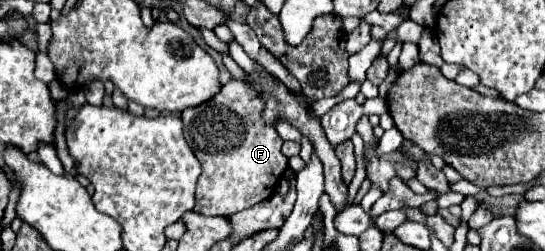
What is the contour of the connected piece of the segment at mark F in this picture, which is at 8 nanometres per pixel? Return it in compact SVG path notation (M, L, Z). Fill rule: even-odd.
M231 80L209 102L181 114L185 140L203 168L197 180L195 212L229 216L275 194L275 186L287 168L287 158L281 154L281 136L263 122L261 110L263 102L257 92L239 80Z

